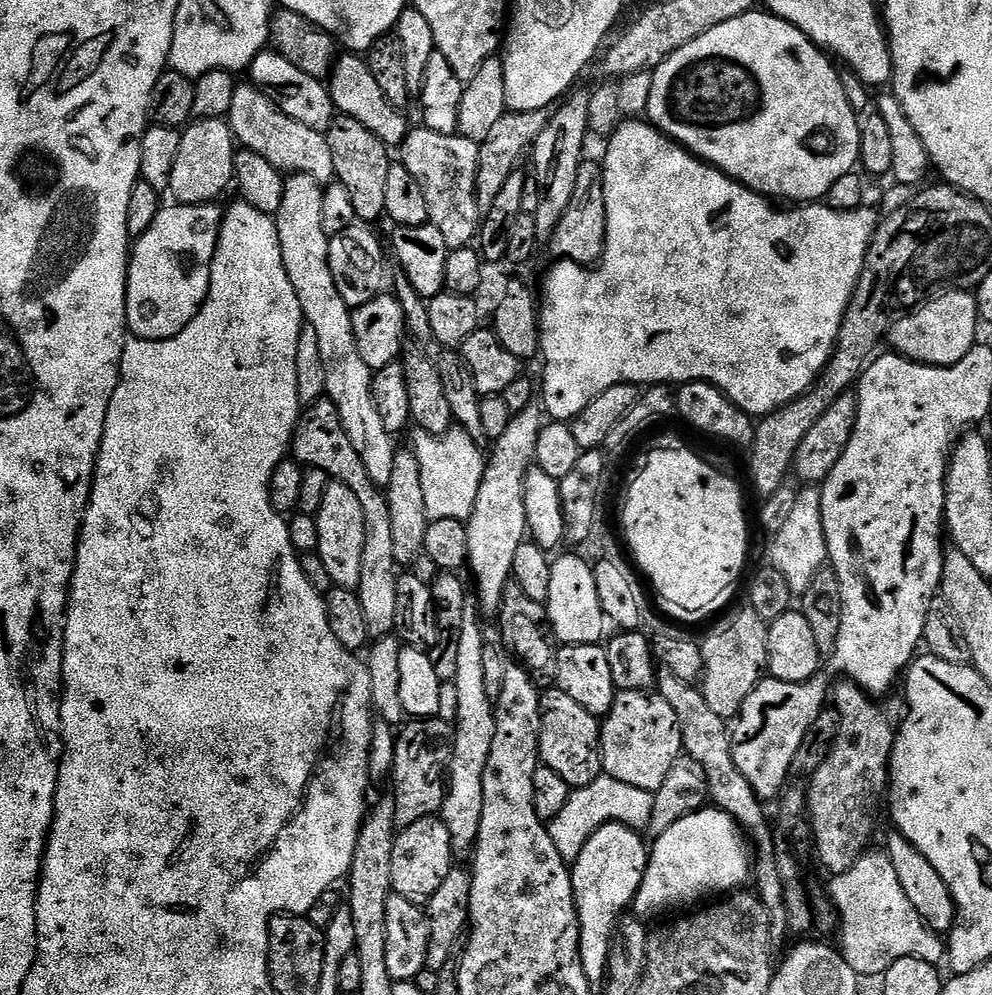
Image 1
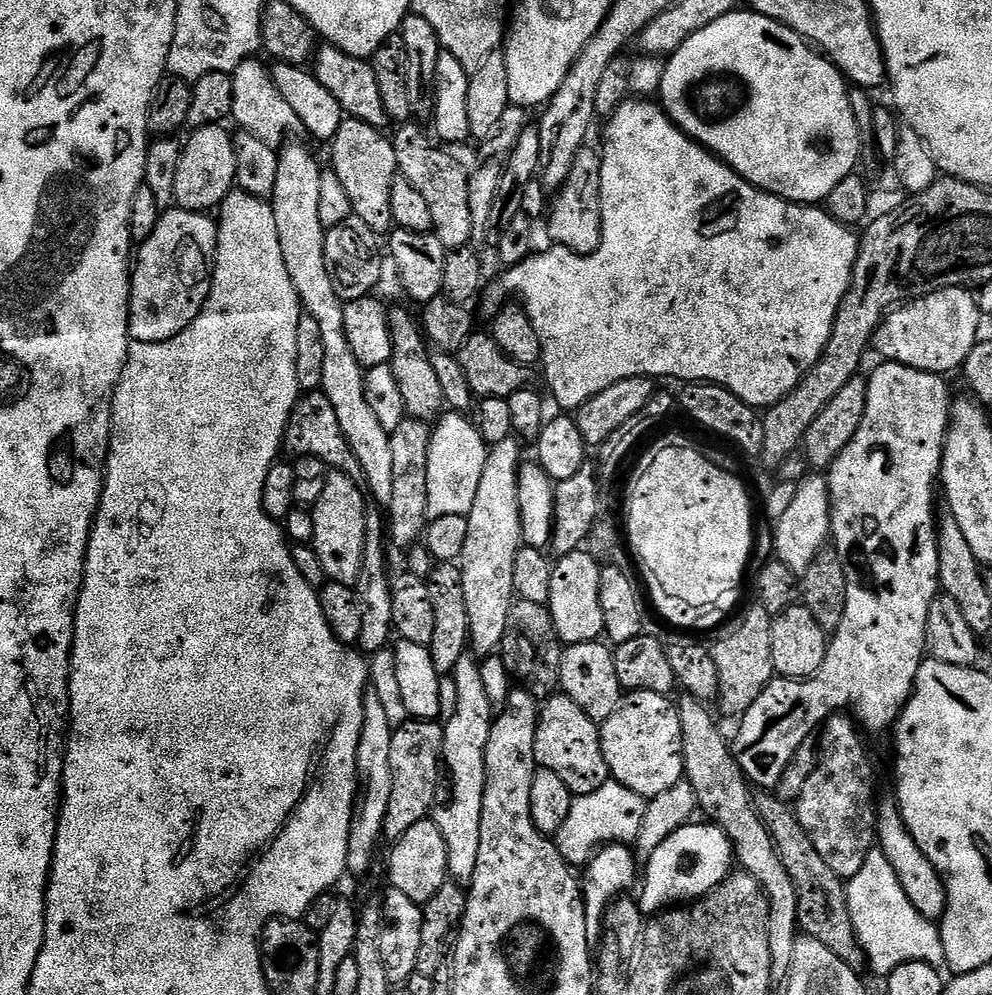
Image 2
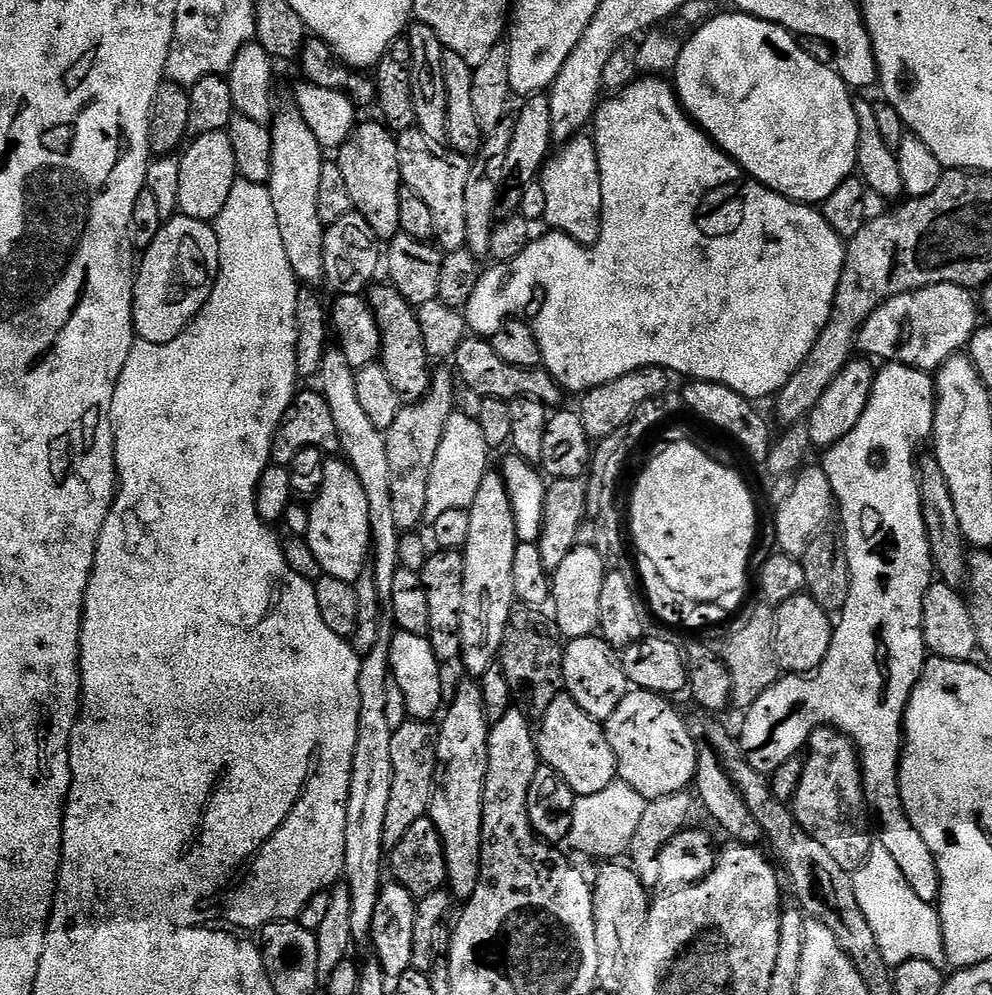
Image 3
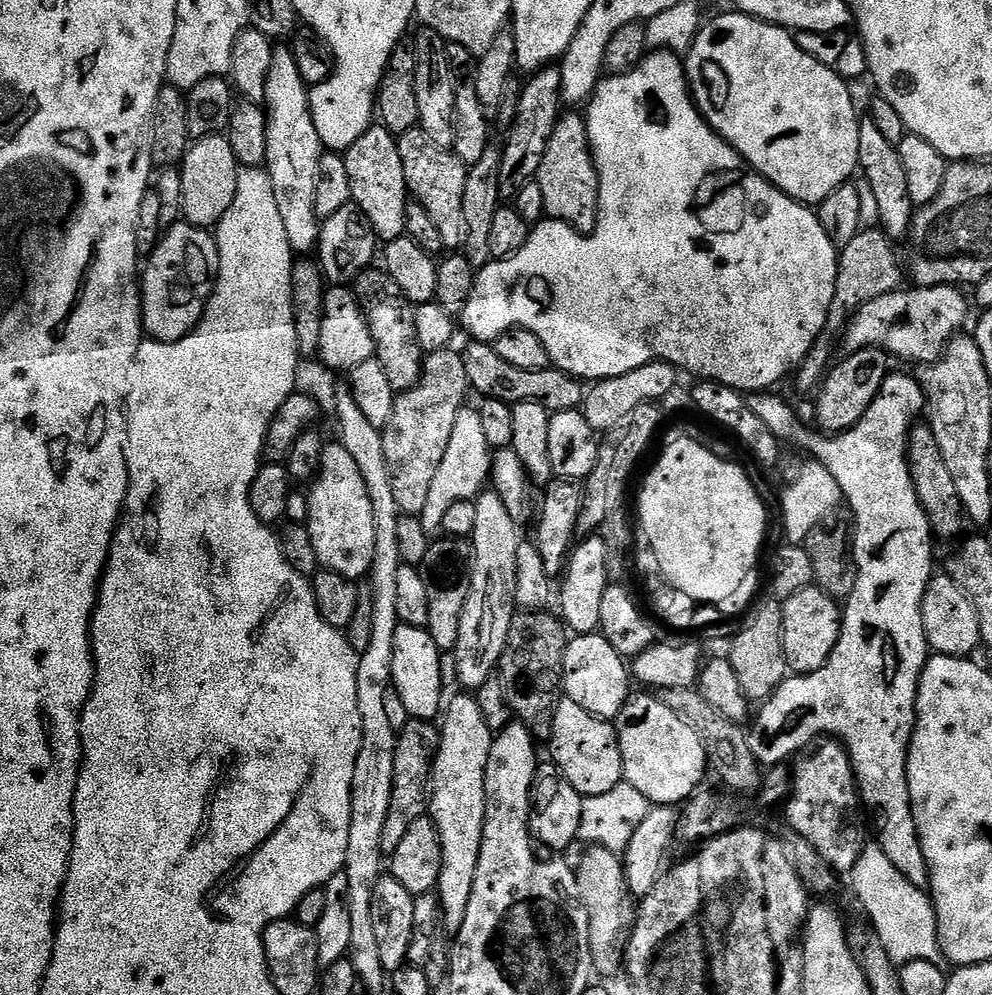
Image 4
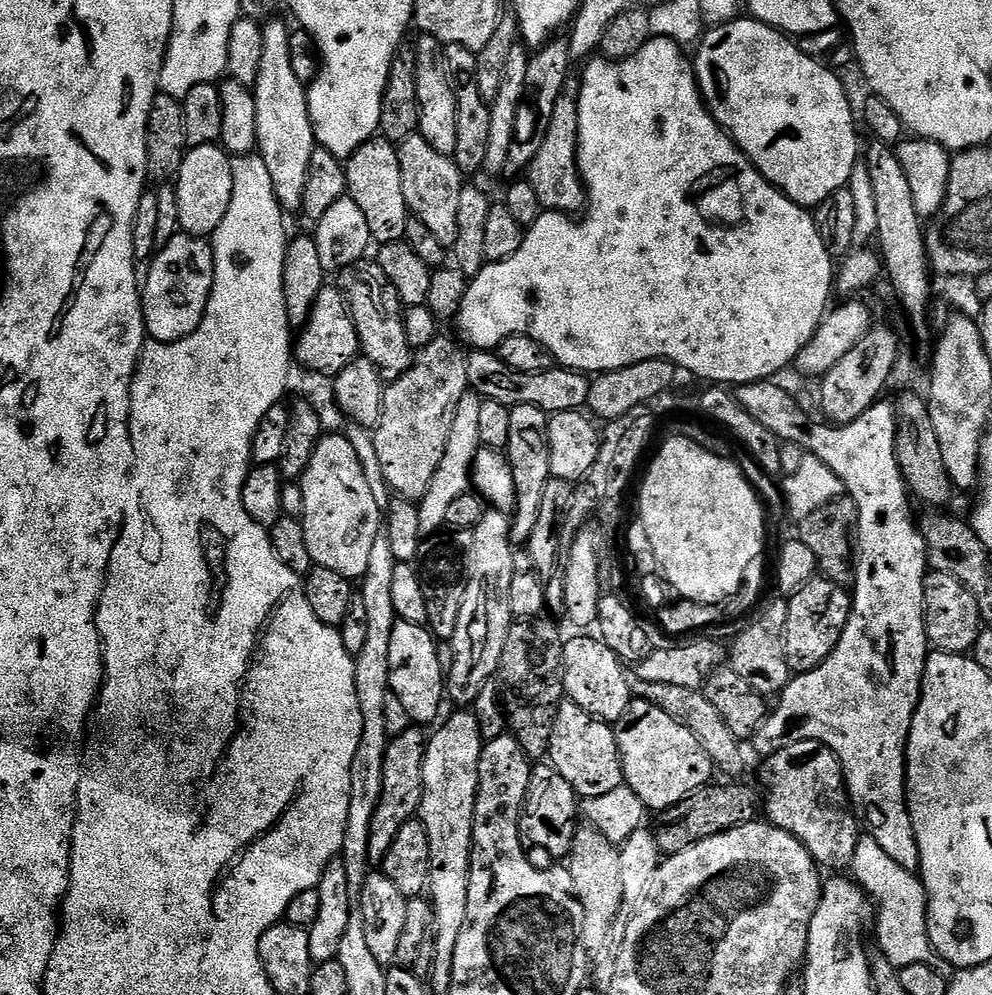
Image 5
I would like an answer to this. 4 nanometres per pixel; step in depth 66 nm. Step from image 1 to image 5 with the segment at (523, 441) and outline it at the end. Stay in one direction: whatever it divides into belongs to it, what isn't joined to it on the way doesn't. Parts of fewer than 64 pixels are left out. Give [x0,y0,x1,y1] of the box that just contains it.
[446,510,514,706]

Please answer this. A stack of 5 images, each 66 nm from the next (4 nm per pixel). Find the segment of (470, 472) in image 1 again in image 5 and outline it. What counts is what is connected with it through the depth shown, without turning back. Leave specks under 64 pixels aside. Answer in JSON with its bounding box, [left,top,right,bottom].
[418,391,482,537]

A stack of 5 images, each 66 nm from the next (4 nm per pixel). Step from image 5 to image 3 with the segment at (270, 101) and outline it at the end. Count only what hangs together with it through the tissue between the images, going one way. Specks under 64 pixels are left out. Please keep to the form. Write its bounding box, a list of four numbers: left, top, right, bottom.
[268,110,326,286]

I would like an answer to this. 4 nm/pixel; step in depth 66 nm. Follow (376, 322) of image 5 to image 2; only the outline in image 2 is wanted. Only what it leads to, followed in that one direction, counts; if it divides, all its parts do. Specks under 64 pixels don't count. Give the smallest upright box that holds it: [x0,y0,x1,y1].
[388,306,446,421]

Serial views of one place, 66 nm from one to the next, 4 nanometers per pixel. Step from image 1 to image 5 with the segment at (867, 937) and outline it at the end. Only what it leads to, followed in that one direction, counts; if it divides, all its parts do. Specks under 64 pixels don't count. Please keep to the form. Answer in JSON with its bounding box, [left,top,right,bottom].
[850,834,954,977]

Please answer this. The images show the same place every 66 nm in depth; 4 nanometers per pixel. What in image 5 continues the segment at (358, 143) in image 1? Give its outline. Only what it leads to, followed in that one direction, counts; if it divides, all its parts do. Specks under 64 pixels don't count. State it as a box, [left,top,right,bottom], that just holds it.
[347,138,410,245]

